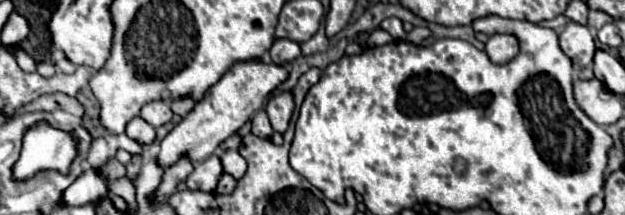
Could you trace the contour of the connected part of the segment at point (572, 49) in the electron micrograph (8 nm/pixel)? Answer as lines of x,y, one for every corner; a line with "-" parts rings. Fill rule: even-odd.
569,22
559,34
559,44
565,56
569,56
569,60
573,62
573,70
593,66
593,56
597,48
595,48
595,38
587,26

